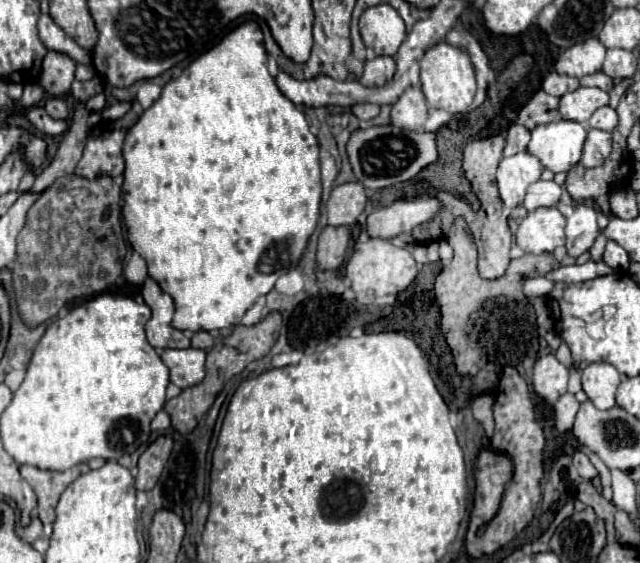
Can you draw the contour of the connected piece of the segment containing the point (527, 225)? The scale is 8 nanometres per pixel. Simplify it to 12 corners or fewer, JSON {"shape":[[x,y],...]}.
{"shape":[[557,207],[535,209],[515,241],[525,253],[565,245],[565,217]]}

